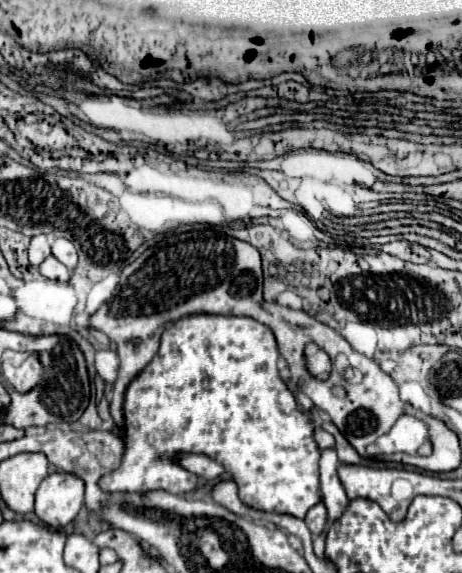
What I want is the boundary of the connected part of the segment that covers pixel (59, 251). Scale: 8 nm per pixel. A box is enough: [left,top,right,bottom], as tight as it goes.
[53,238,77,270]

